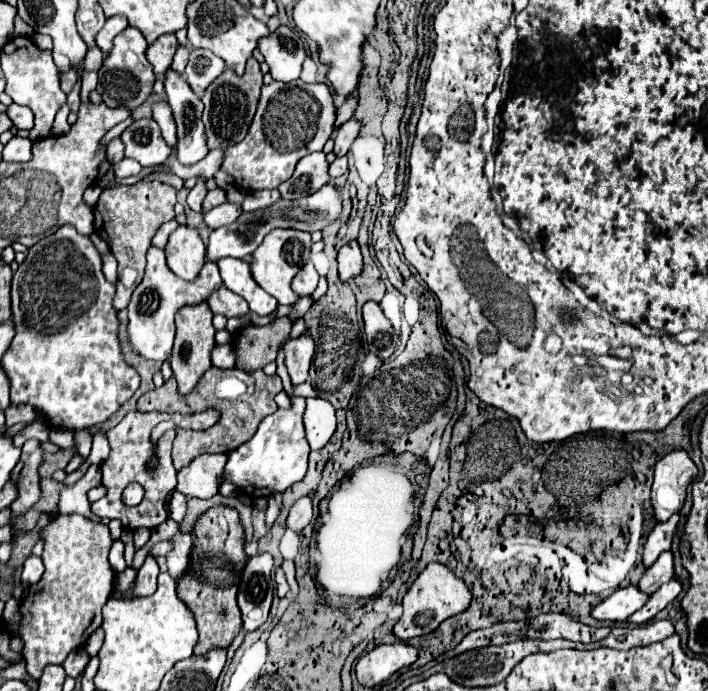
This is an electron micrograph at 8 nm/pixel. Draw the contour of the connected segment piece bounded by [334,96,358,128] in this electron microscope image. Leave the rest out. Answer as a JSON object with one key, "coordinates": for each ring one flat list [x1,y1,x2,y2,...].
{"coordinates":[[350,96,338,110,336,110,336,128,338,126,342,126,346,120,350,120,352,118,352,114,354,114,354,108,356,108,356,104,358,104,358,100,354,98,354,96]]}

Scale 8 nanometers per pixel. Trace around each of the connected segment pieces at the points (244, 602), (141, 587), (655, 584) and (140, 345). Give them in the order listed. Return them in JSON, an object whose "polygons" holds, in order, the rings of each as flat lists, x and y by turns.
{"polygons":[[[258,554,248,560,244,572,242,572,242,582,240,582,240,592,238,592,238,606,242,612,242,628,246,632,252,632,260,628,270,612,272,604,272,570,274,562,270,554]],[[152,556,146,558,146,562,142,564,142,568,138,570,136,574,136,580,134,580,134,588,132,590,126,590,126,592,118,592,114,590,110,598,142,598,142,596,148,596,148,594,154,594,156,592,156,578,158,578,158,564]],[[672,552,660,554,660,558,644,572,636,586,640,592,652,594,656,588,660,588,660,584,666,584,668,580,672,580]],[[150,248,146,260,148,262,146,262,144,280,136,286,132,300,126,308,128,310,128,342,138,356,142,356,146,360,164,362,170,356,172,336,176,332,174,314,182,306,204,302,216,288,222,286,222,280,220,280,216,262,206,262,202,266,200,274,196,276,196,280,186,282,168,270,168,266,164,264,164,250,162,248]]]}

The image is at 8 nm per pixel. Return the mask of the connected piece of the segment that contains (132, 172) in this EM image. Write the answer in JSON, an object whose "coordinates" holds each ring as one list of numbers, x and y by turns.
{"coordinates":[[122,158,120,162,116,162,116,164,112,164,112,166,114,166,114,174,116,174,118,178,136,176,136,174,142,170,142,166,136,164,136,160,128,160,128,158]]}

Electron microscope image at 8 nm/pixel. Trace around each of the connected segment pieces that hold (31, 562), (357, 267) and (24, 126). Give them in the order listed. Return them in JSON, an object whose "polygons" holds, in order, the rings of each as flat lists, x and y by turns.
{"polygons":[[[36,555,29,556,23,563,21,581,27,585,38,582,44,573,44,564,41,557]],[[350,240,348,244,344,244,338,250,338,272,340,272,340,280,350,280,354,276,360,274,362,270,362,254,360,254,360,246,356,240]],[[10,104,6,108,6,114,10,116,12,124,18,128,18,130,30,130,34,126,34,118,32,118,32,112,28,112,26,106,20,106,20,104]]]}

